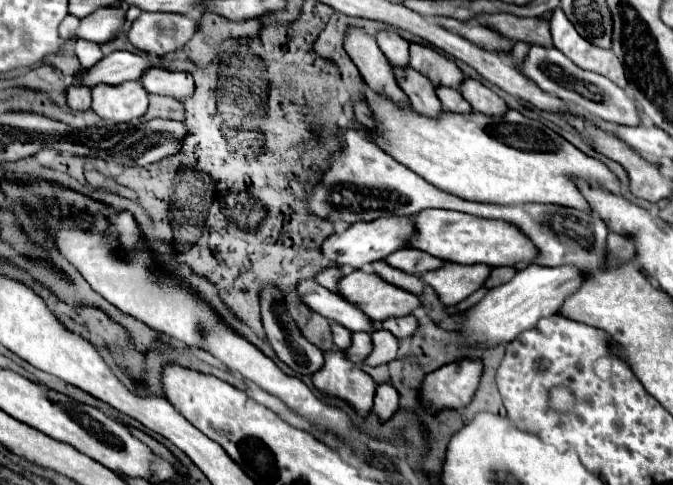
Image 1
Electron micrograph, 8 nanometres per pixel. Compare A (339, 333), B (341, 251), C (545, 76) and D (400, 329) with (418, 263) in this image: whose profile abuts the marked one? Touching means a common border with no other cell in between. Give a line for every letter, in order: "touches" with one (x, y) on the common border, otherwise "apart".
A: apart
B: touches (393, 252)
C: apart
D: apart

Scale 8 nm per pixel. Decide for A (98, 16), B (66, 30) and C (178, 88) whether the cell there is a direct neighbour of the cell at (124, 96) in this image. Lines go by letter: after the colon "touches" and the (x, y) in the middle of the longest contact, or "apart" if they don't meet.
A: apart
B: apart
C: touches (143, 87)

